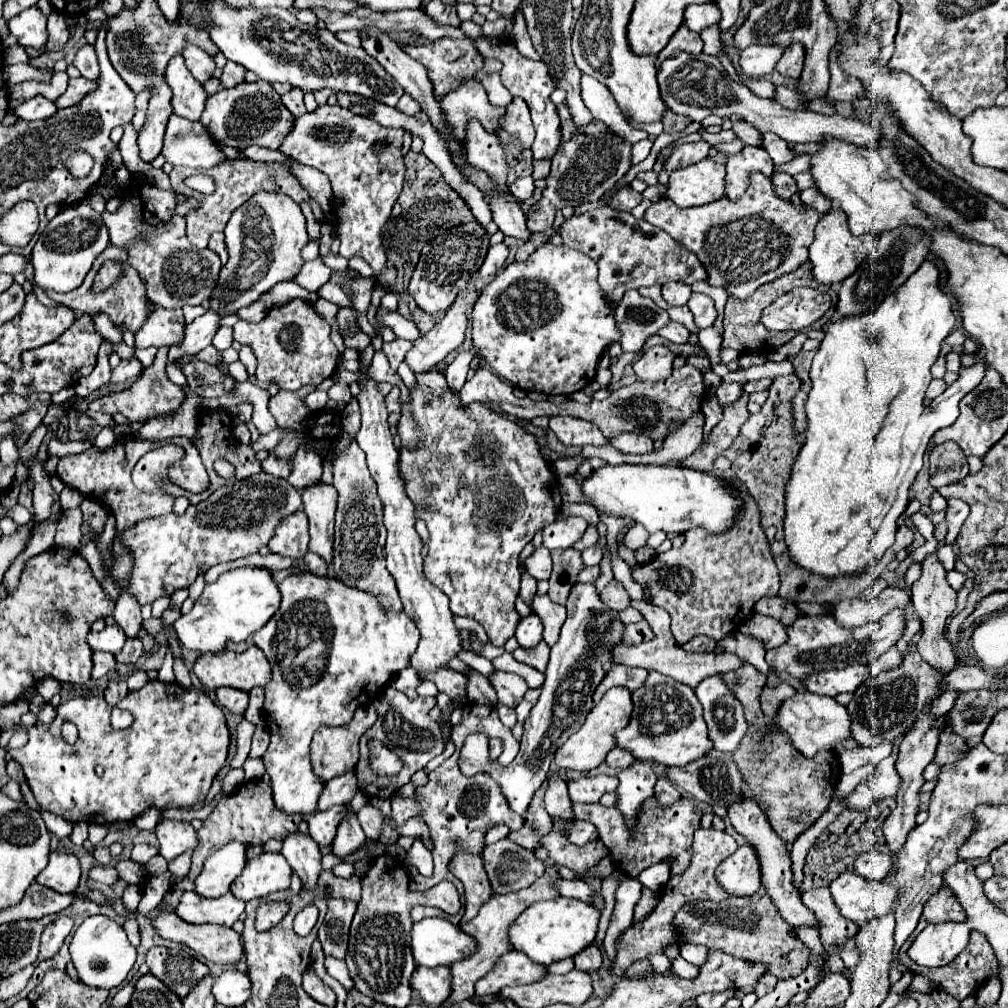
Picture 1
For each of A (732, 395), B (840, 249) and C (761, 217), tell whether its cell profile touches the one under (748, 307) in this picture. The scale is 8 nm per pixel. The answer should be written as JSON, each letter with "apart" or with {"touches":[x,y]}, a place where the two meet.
{"A":"apart","B":{"touches":[813,277]},"C":{"touches":[768,282]}}

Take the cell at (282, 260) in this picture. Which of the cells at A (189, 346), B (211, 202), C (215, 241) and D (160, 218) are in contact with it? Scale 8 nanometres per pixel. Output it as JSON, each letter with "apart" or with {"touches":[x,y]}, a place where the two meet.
{"A":{"touches":[215,311]},"B":{"touches":[254,194]},"C":{"touches":[225,248]},"D":{"touches":[214,286]}}

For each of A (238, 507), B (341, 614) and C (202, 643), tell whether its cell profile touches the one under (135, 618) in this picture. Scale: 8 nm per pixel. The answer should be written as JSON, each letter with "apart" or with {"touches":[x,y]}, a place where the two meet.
{"A":{"touches":[134,597]},"B":"apart","C":"apart"}

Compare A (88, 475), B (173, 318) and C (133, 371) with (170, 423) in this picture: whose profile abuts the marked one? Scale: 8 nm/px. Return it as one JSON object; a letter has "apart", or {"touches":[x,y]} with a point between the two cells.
{"A":{"touches":[144,440]},"B":"apart","C":"apart"}

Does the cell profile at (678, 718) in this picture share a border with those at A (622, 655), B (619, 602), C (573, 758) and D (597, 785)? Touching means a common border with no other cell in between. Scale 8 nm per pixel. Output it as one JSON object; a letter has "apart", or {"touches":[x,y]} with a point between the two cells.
{"A":{"touches":[672,678]},"B":"apart","C":{"touches":[627,723]},"D":"apart"}

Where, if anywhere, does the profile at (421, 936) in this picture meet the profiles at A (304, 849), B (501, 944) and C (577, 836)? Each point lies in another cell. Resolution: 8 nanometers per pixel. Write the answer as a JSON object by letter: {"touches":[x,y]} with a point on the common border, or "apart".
{"A":"apart","B":{"touches":[473,940]},"C":"apart"}

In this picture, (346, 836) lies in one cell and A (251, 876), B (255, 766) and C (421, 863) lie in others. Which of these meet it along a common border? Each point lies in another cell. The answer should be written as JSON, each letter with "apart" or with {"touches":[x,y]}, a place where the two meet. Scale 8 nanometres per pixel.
{"A":"apart","B":"apart","C":"apart"}

